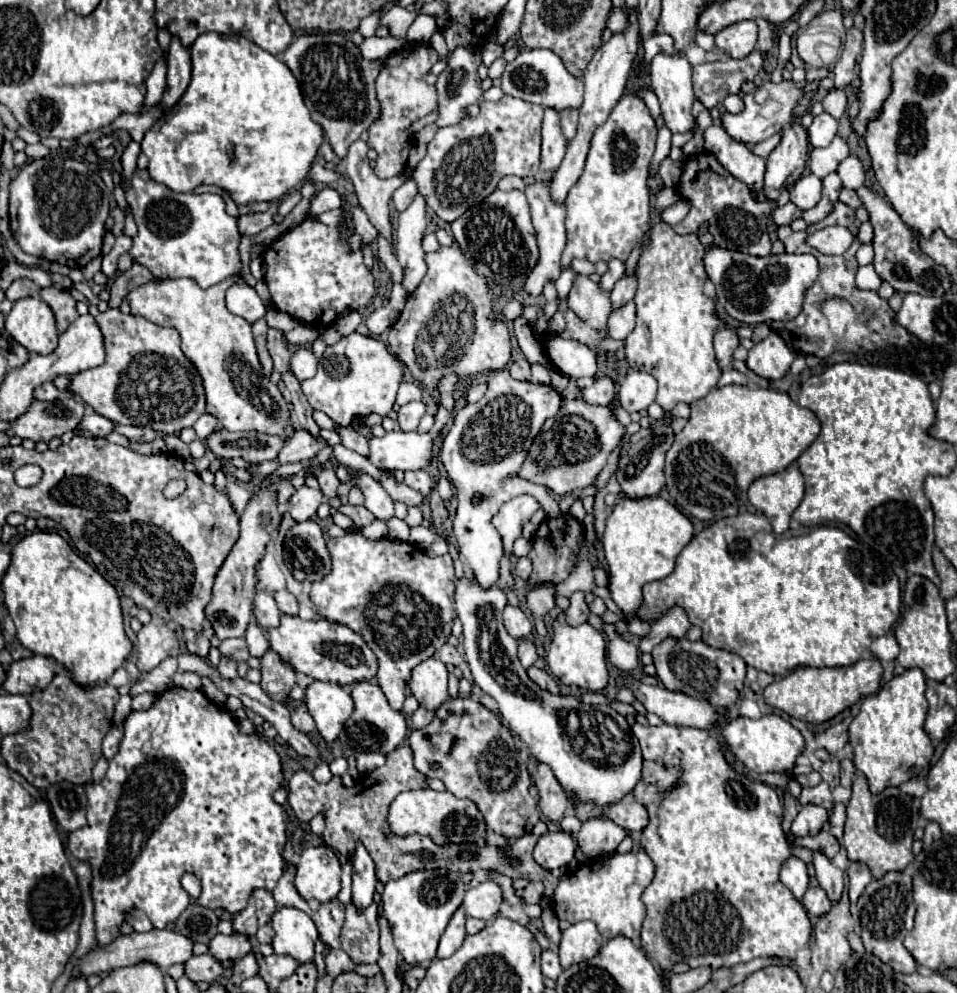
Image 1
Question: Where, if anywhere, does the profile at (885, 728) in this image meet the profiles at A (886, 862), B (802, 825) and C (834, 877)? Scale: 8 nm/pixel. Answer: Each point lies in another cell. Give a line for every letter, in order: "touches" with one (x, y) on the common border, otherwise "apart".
A: touches (869, 787)
B: apart
C: apart

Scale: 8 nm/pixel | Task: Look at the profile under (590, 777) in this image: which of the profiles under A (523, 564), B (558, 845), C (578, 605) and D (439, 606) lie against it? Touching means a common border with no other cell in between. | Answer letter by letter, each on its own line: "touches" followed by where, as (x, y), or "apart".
A: touches (512, 569)
B: apart
C: apart
D: touches (454, 598)

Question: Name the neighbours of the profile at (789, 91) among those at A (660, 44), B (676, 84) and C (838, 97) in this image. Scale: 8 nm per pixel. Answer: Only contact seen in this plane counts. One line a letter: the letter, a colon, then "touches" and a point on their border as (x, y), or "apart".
A: apart
B: apart
C: apart

